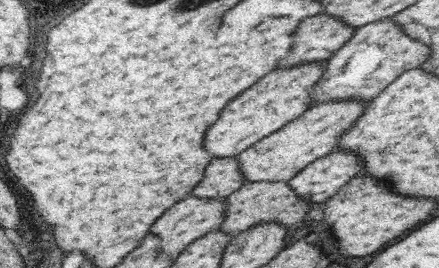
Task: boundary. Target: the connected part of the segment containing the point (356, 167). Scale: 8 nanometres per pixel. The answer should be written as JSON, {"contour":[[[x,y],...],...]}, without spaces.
{"contour":[[[330,152],[306,165],[290,181],[293,192],[304,201],[323,203],[362,171],[354,153]]]}

